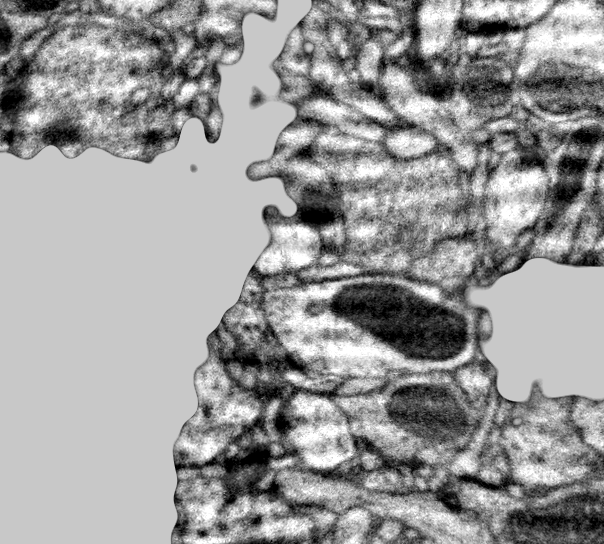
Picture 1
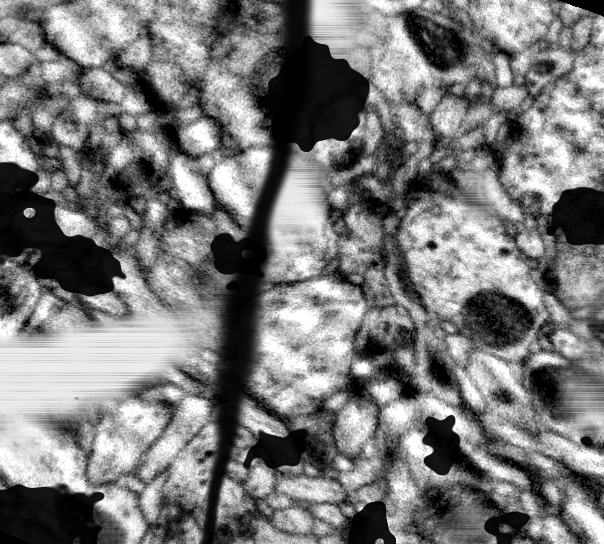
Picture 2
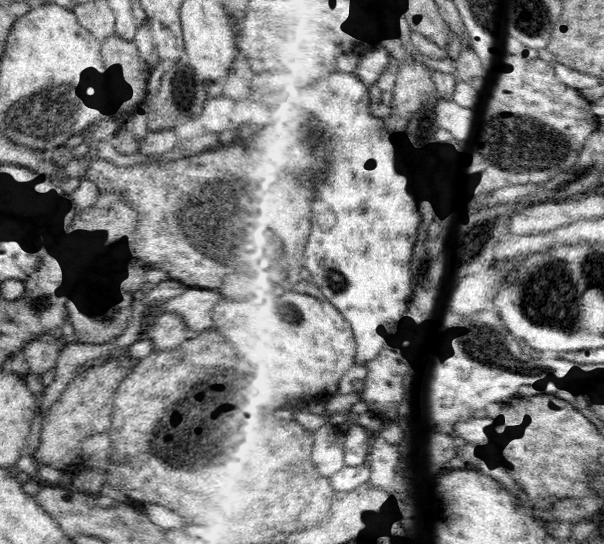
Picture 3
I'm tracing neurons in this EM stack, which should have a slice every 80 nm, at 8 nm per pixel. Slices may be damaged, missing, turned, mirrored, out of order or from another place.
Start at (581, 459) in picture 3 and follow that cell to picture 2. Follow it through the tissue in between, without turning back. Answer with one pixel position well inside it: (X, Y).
(579, 277)

